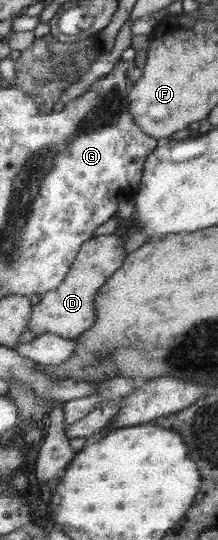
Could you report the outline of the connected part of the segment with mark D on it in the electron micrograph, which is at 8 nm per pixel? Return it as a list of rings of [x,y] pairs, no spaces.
[[[113,234],[95,236],[85,242],[79,249],[66,279],[59,284],[57,289],[40,295],[40,300],[34,305],[34,312],[31,313],[31,322],[28,329],[33,336],[41,334],[57,334],[65,340],[74,340],[95,320],[95,296],[99,288],[106,284],[106,281],[123,265],[126,260],[126,253],[123,245],[126,242]]]

